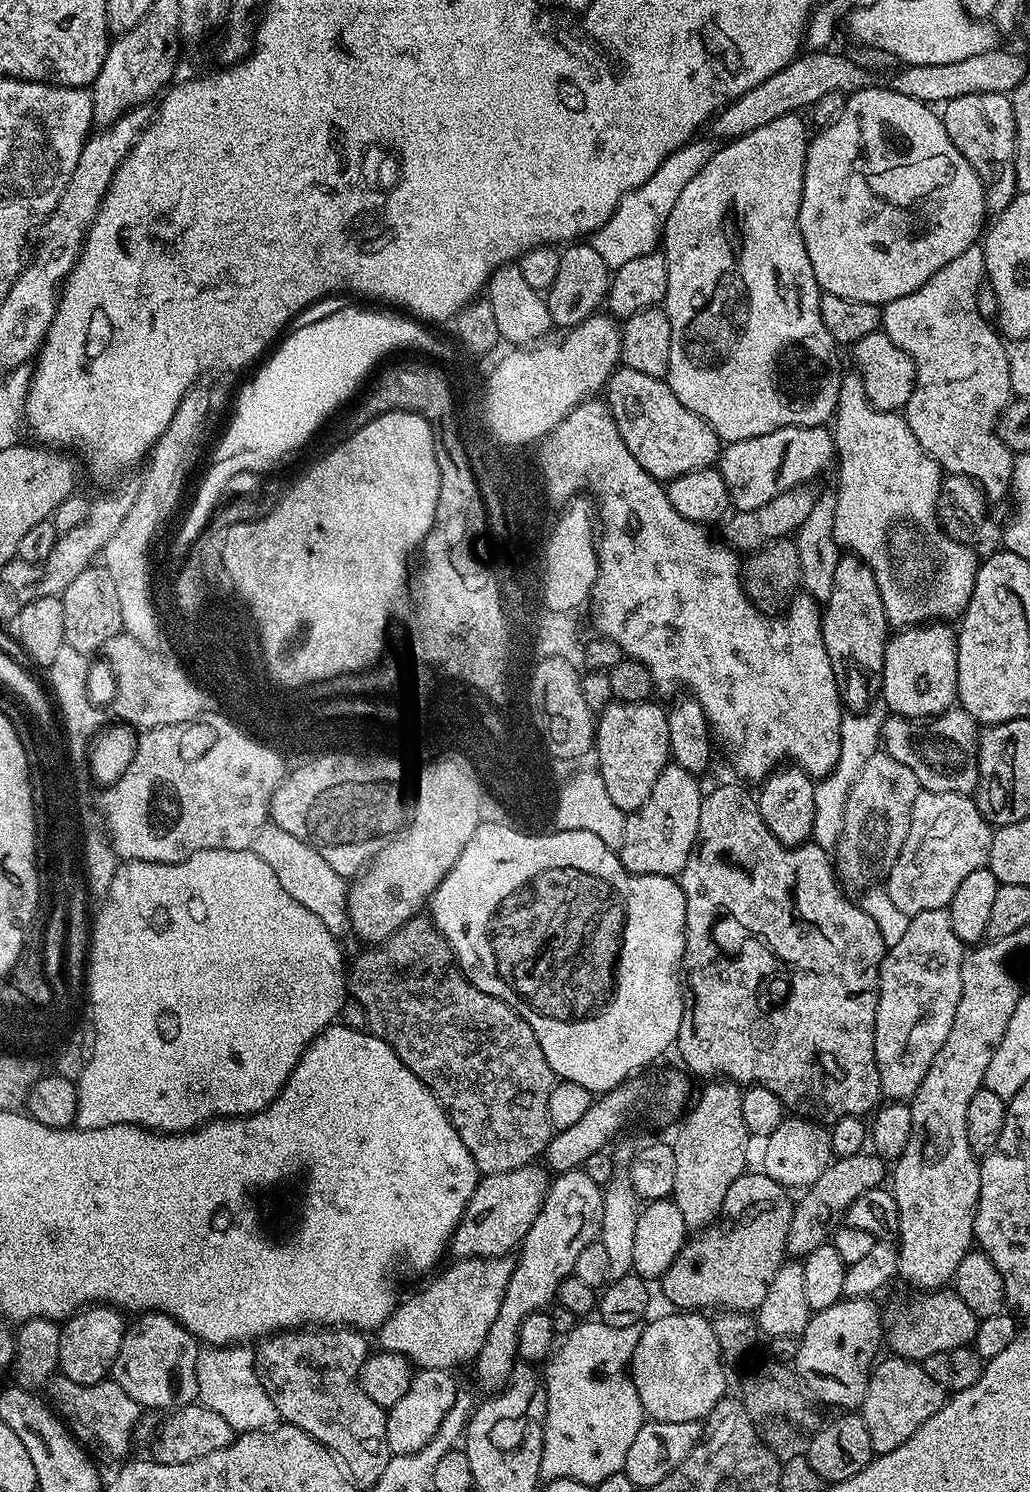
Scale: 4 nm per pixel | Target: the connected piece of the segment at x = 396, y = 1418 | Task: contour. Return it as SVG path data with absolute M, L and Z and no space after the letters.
M421 1368L413 1375L410 1388L394 1407L387 1409L386 1438L390 1450L398 1456L422 1450L438 1434L442 1418L450 1410L458 1395L456 1380L447 1368Z

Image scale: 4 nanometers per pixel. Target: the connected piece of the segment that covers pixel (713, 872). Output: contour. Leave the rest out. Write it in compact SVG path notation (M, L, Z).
M735 783L720 784L712 793L704 796L702 814L698 814L696 845L678 877L680 889L684 891L686 898L682 980L687 991L684 992L682 1026L678 1030L674 1052L680 1055L681 1062L685 1064L683 1067L693 1077L696 1075L704 1076L703 1078L727 1078L741 1086L765 1088L778 1094L789 1113L805 1120L823 1122L831 1126L838 1118L867 1117L882 1100L878 1062L874 1058L874 1026L880 997L880 964L886 951L882 934L878 934L874 918L863 912L855 899L847 900L844 897L845 889L838 879L829 849L815 842L800 844L797 848L788 848L778 842L778 838L770 834L766 822L762 822L757 797L753 793L751 796L744 789L747 787L743 783Z

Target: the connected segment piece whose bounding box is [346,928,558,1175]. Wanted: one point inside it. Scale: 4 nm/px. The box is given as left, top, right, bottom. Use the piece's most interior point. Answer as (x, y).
(481, 1060)

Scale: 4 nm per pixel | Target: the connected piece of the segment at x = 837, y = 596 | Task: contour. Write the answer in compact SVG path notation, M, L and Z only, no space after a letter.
M841 555L834 570L830 598L822 608L822 634L826 654L830 654L830 666L834 666L841 705L849 713L869 711L873 707L872 699L875 696L877 699L882 692L884 651L890 639L890 625L886 610L882 610L878 582L874 582L874 574L862 558Z

